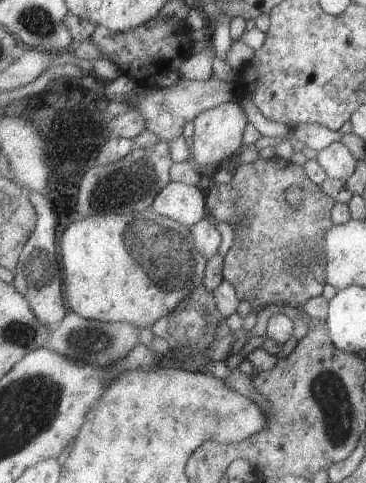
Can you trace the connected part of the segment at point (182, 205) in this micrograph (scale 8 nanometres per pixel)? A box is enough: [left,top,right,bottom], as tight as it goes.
[155,181,208,227]

